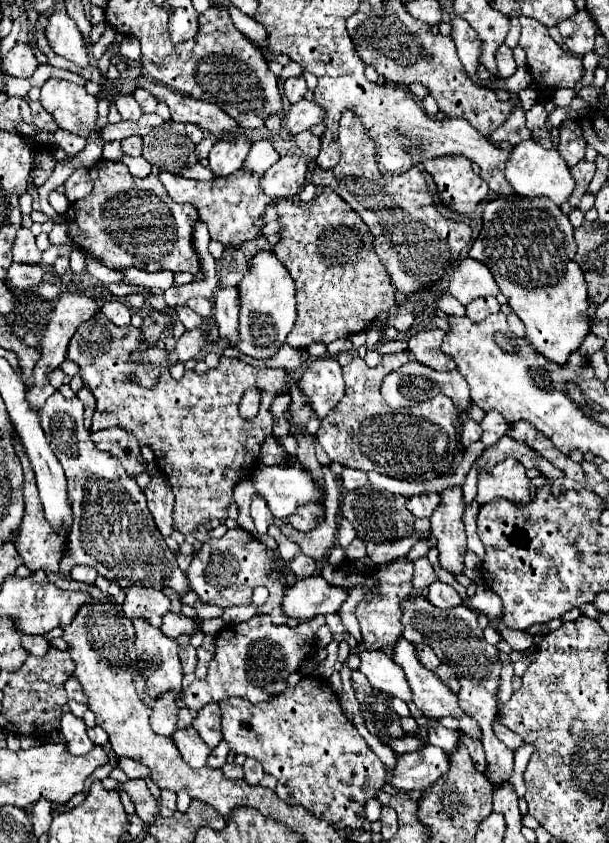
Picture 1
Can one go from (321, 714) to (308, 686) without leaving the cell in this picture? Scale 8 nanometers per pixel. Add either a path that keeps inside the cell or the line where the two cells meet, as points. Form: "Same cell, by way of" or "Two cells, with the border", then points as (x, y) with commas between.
Same cell, by way of (319, 698)

